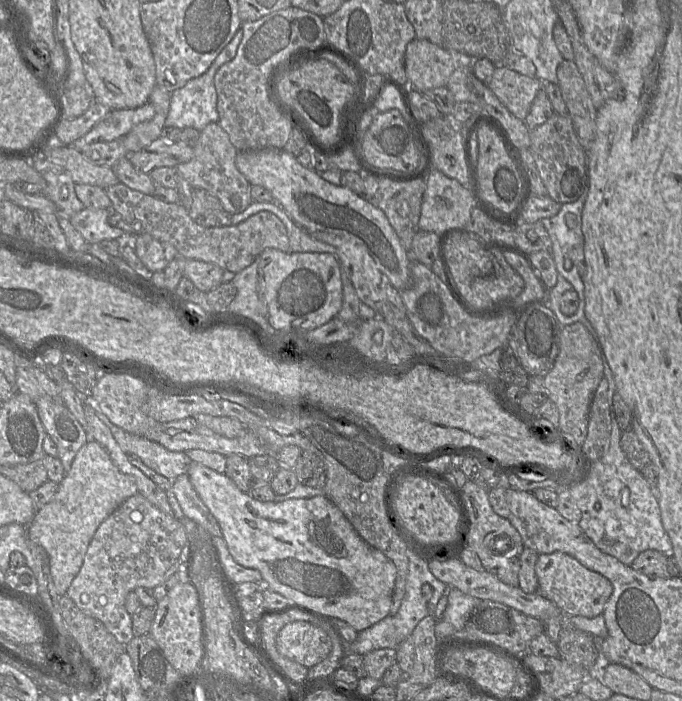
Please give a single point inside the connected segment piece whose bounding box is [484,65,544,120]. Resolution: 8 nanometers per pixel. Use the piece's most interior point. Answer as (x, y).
(516, 91)

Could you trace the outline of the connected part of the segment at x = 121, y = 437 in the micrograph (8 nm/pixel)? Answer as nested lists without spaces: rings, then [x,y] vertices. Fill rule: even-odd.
[[[96,411],[98,418],[110,429],[115,440],[128,455],[135,455],[149,468],[173,481],[187,473],[192,460],[185,452],[170,451],[144,436],[131,434],[113,424],[105,414]]]

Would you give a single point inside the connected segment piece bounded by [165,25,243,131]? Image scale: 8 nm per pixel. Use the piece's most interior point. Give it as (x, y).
(194, 105)

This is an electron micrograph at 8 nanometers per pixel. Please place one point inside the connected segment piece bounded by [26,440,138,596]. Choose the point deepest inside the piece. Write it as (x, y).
(93, 488)

